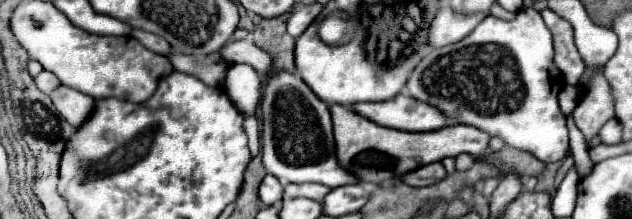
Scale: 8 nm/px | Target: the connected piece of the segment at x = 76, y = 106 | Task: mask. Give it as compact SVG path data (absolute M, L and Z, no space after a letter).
M60 85L58 91L50 91L50 99L52 99L54 107L58 109L58 113L72 127L80 127L94 109L94 99L90 99L88 95L82 95L80 91L74 91L72 87L66 87L66 85Z

